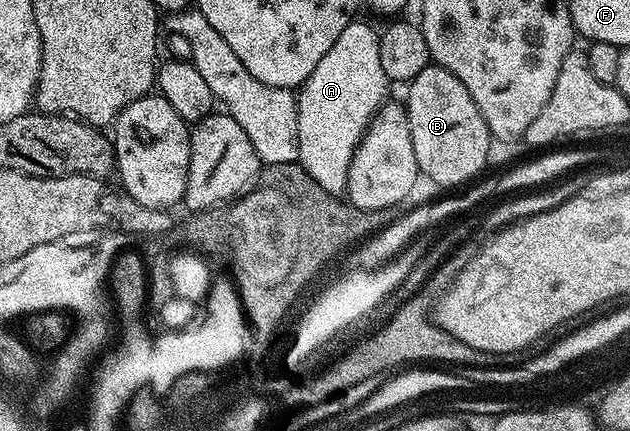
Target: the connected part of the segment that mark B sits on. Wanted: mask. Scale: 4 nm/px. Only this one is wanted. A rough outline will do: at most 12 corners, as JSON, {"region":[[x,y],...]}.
{"region":[[429,65],[406,91],[420,172],[470,184],[493,140],[469,89]]}

